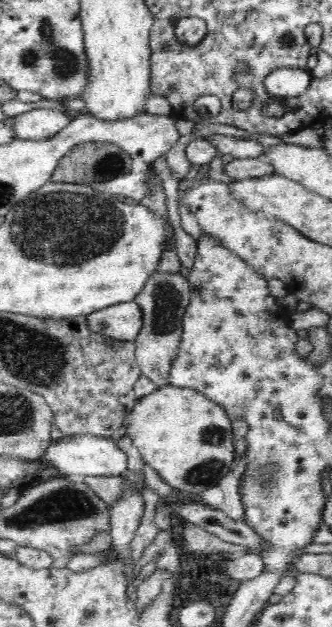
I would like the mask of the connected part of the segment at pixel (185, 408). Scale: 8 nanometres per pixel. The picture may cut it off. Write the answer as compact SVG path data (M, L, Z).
M173 385L159 388L156 392L137 400L123 424L127 426L126 433L138 447L143 462L153 467L174 489L194 495L200 494L206 488L216 486L232 470L236 454L232 417L218 402L199 391Z

